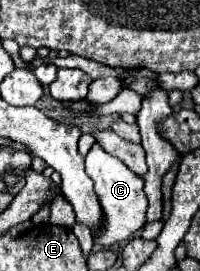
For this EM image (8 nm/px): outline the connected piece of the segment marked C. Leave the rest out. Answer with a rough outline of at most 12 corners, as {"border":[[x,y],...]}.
{"border":[[92,144],[94,180],[106,228],[96,244],[128,240],[146,222],[144,180]]}

